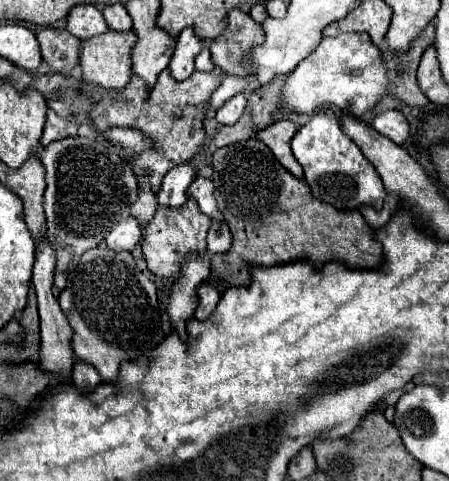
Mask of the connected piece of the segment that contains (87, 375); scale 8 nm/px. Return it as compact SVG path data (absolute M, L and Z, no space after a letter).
M77 360L75 362L75 368L73 368L73 374L71 374L71 380L77 388L81 390L93 390L101 378L99 378L99 372L95 368L91 368L91 364L83 362L83 360Z

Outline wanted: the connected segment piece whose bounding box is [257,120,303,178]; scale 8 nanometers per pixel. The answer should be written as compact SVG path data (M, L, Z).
M279 120L273 122L271 126L263 128L257 132L257 138L267 142L267 146L271 148L271 152L275 154L275 158L295 176L295 178L303 178L303 168L301 164L295 160L293 152L291 152L291 138L297 132L297 124L291 120Z

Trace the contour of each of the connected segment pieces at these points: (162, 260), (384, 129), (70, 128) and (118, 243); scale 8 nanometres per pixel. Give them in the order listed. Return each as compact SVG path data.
M187 200L181 208L157 208L155 218L145 228L143 234L143 256L147 260L147 268L155 276L177 280L181 276L181 266L185 262L187 254L203 256L207 252L207 232L209 232L211 220L199 210L195 200Z
M385 110L373 118L373 128L393 140L395 144L403 144L409 136L407 118L399 110Z
M53 110L47 112L47 122L43 128L43 136L41 136L41 146L47 146L49 142L61 140L65 136L75 136L77 134L77 124L73 124L67 118L61 118L59 114L55 114Z
M127 218L127 220L119 222L105 238L107 246L113 252L121 252L121 250L131 252L139 244L139 240L141 240L141 228L135 218Z

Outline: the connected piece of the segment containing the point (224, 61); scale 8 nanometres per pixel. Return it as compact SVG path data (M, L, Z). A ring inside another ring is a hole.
M231 10L227 32L211 42L211 60L225 74L247 76L247 68L243 64L251 54L251 48L263 40L265 32L261 24L257 24L247 12Z

